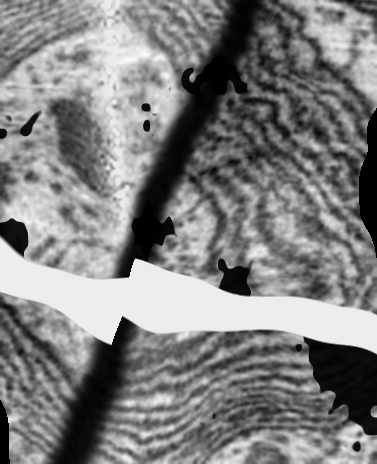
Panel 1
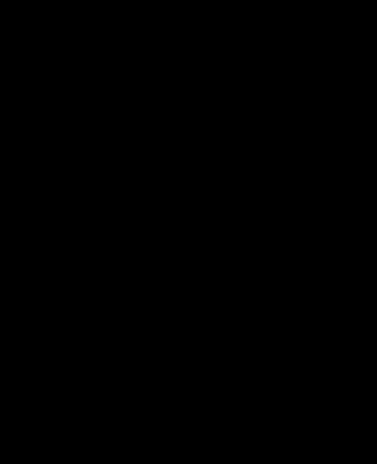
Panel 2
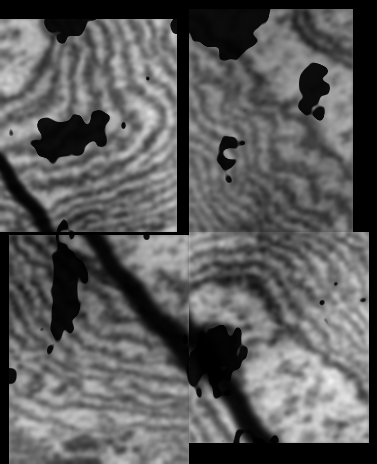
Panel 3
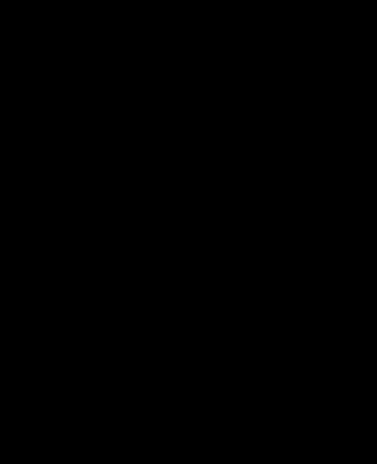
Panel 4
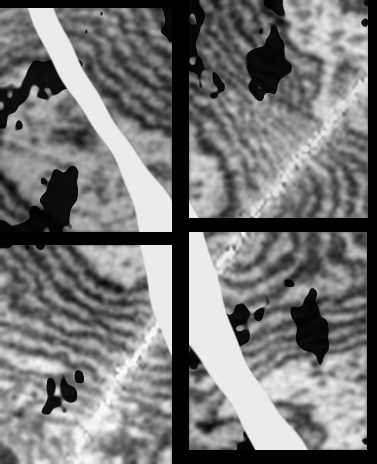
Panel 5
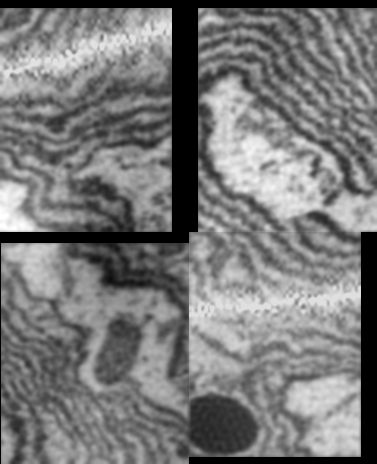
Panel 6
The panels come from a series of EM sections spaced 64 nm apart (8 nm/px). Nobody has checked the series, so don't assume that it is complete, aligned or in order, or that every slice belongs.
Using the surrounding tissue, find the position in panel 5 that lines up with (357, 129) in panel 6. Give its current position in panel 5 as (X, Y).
(199, 96)

